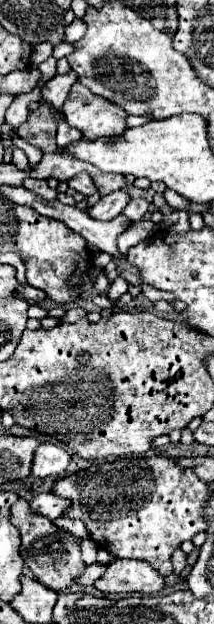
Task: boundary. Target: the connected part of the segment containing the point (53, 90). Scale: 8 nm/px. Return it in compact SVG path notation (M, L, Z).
M65 73L65 75L55 75L53 79L45 81L43 87L41 87L41 99L51 103L55 109L61 109L61 105L65 103L67 99L67 93L69 93L69 87L77 81L77 77L71 73Z

